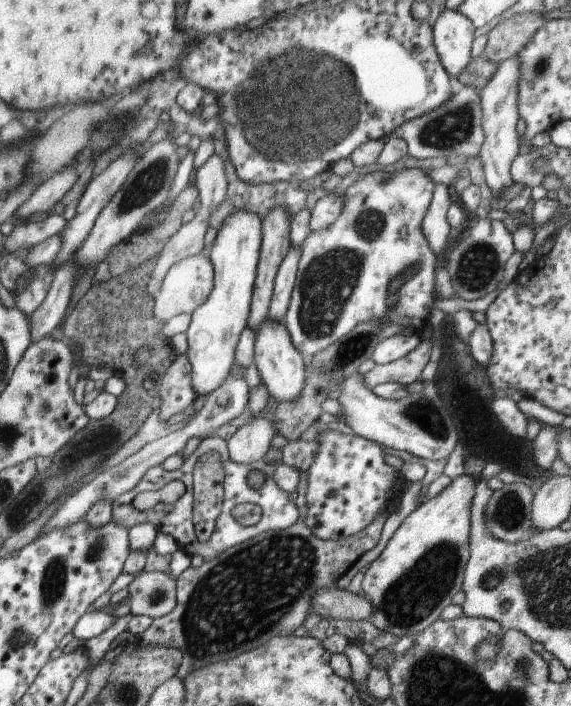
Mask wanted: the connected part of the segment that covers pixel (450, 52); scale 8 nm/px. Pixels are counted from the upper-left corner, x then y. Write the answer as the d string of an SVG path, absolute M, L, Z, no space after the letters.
M444 9L432 25L433 43L446 72L459 79L461 72L474 59L471 55L475 24L459 13Z

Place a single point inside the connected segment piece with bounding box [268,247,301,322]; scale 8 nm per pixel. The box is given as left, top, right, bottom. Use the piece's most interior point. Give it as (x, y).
(284, 281)

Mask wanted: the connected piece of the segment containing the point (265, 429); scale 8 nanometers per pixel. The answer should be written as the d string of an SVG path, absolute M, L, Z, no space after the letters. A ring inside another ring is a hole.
M256 417L236 430L227 441L229 457L238 464L250 464L266 456L272 438L277 434L273 419Z

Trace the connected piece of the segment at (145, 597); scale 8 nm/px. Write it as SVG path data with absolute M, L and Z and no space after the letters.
M143 570L129 582L131 613L159 619L176 606L176 589L176 578L163 571Z

